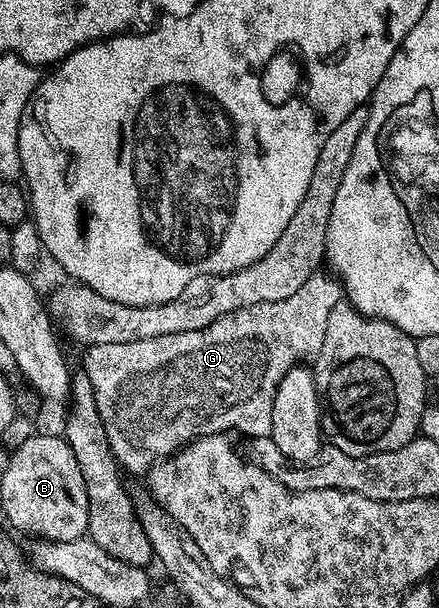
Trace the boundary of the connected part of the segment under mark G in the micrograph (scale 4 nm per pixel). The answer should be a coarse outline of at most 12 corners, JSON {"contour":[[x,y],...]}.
{"contour":[[344,295],[192,333],[86,347],[81,374],[123,472],[206,435],[272,433]]}

